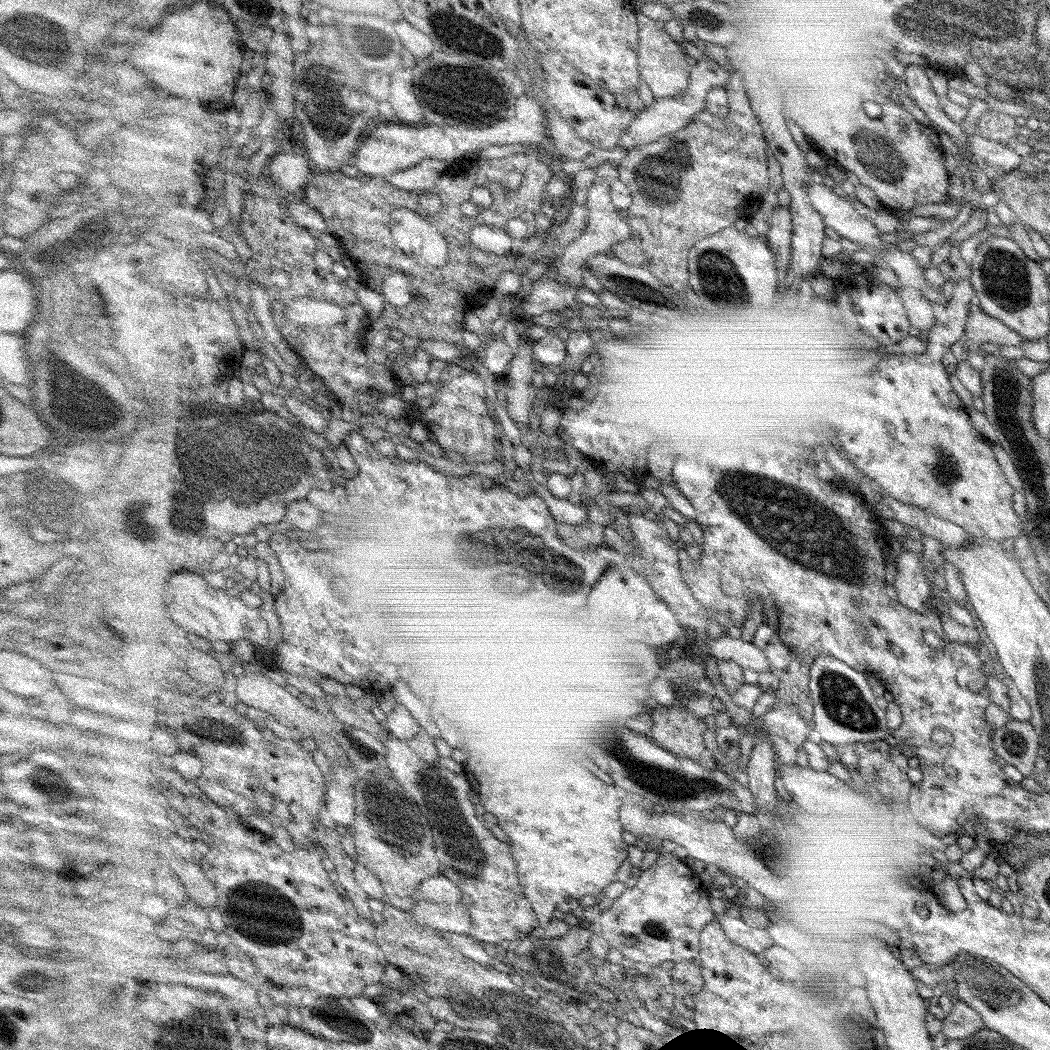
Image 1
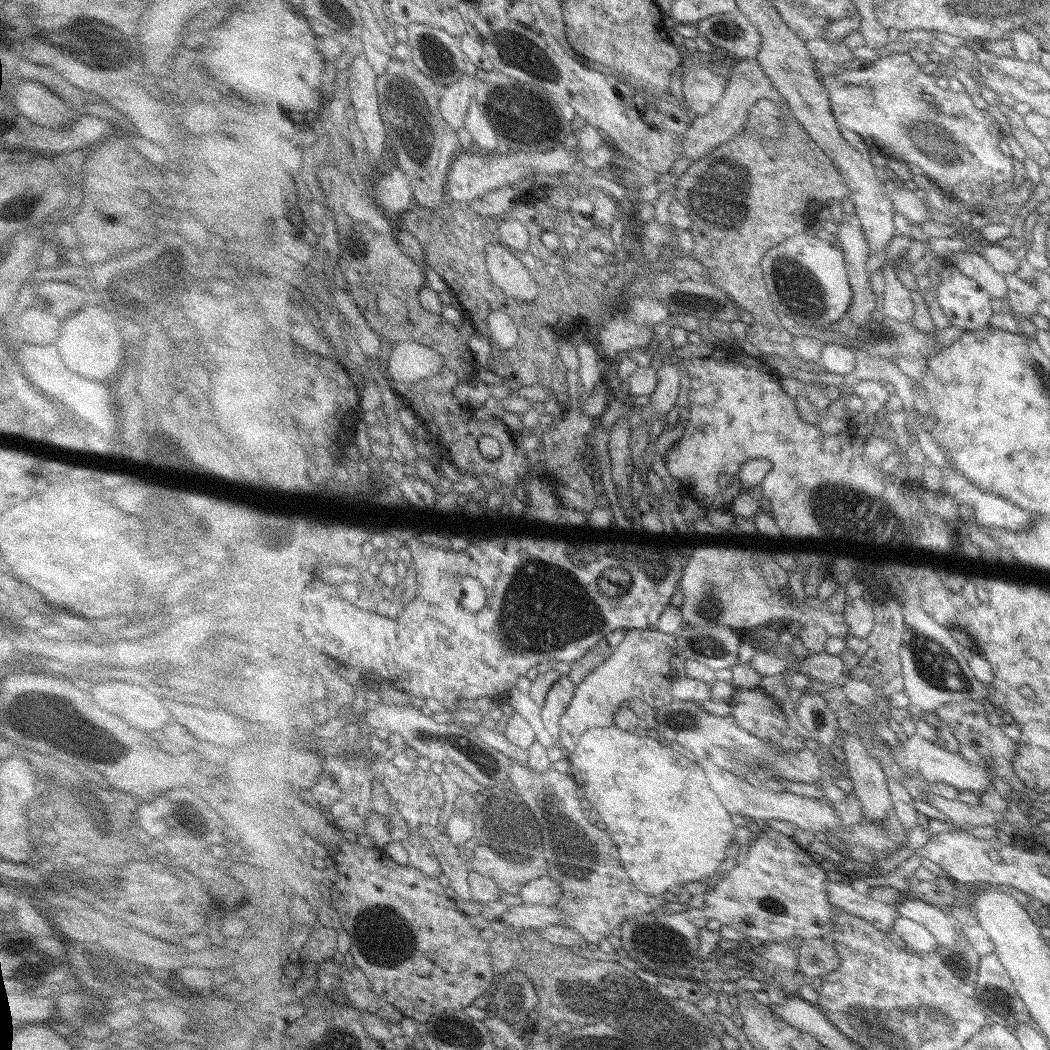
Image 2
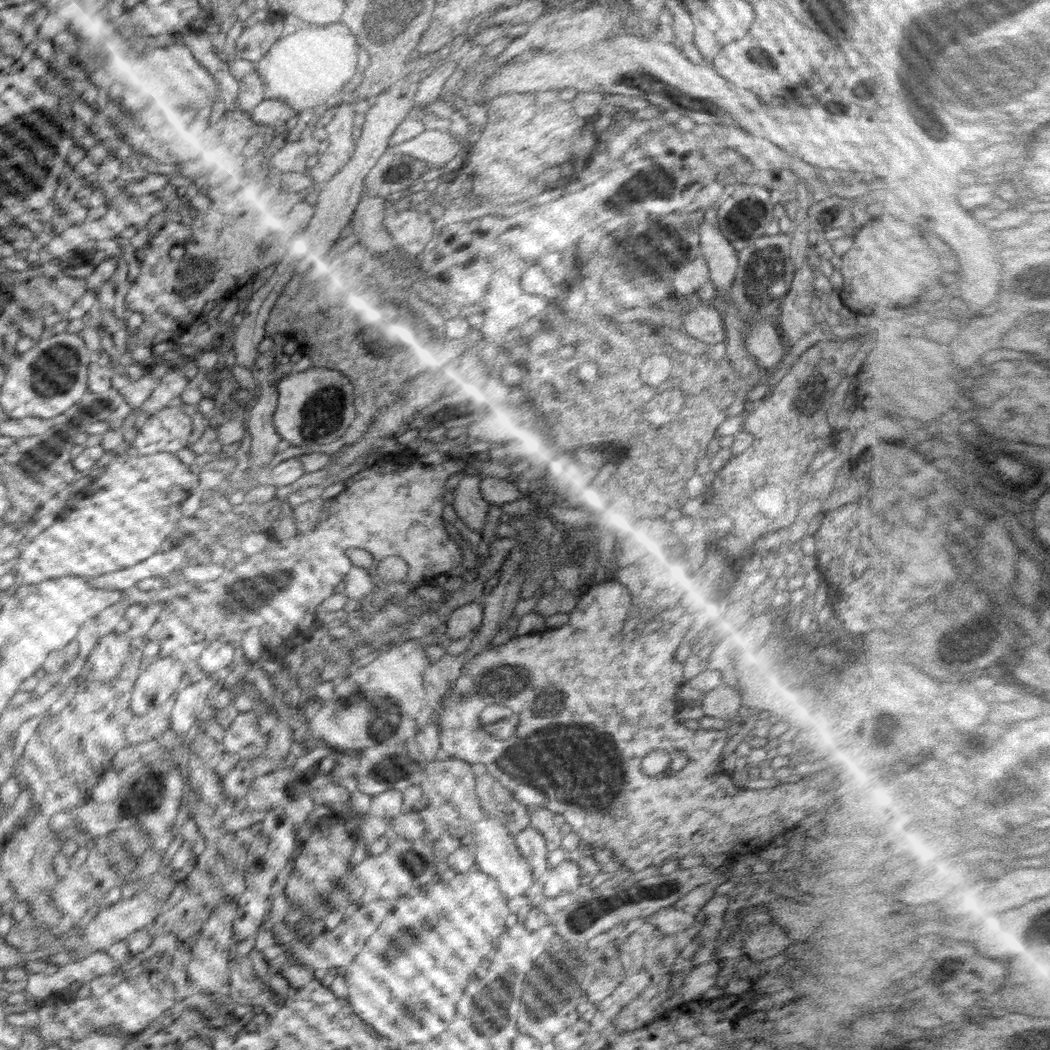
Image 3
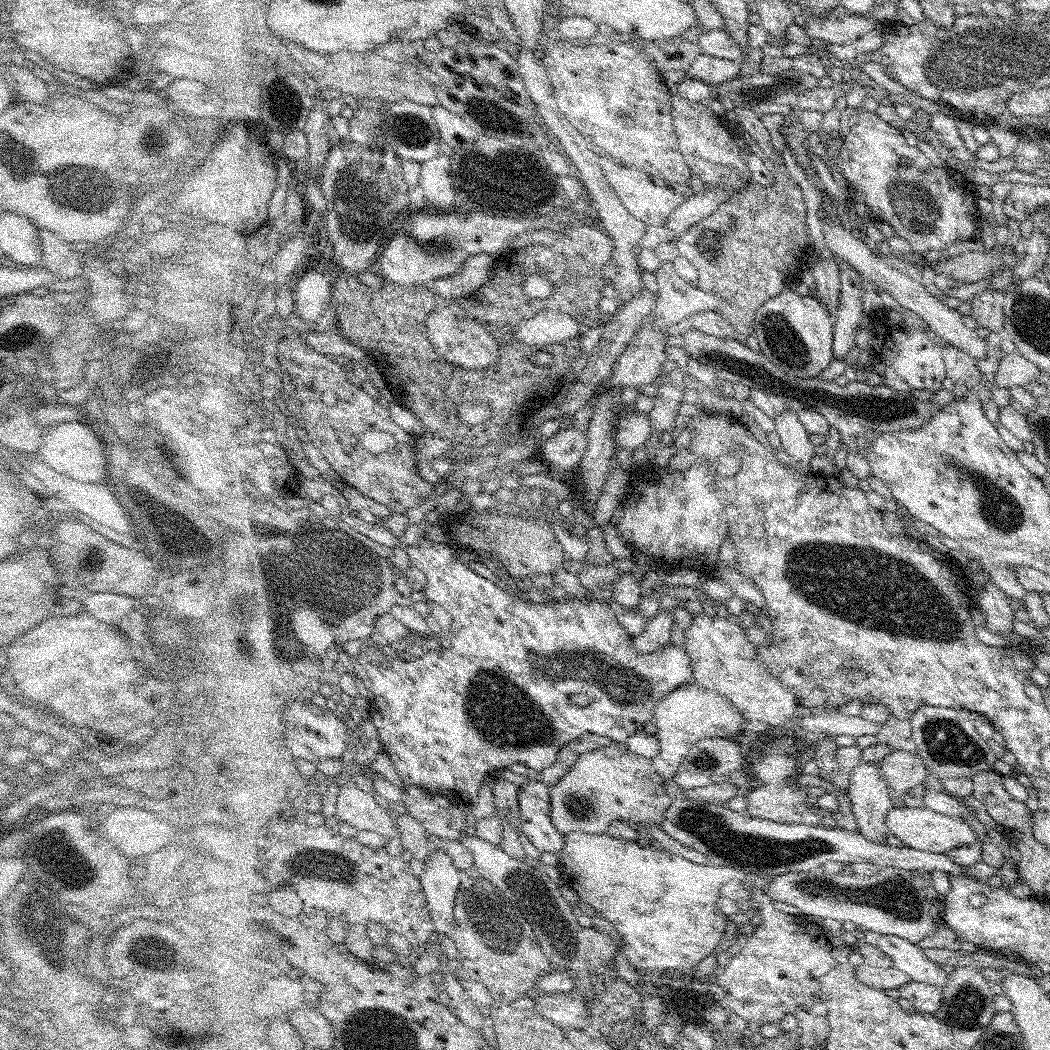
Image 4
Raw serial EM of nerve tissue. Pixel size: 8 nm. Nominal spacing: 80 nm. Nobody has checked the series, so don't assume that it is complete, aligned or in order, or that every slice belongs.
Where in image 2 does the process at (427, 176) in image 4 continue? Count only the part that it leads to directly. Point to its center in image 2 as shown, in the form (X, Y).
(480, 129)

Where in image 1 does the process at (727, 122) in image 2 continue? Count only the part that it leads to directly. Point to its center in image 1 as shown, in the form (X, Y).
(665, 116)

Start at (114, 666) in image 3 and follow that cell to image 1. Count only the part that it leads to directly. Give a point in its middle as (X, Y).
(910, 582)

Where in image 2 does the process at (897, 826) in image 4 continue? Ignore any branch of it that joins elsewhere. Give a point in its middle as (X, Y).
(936, 764)

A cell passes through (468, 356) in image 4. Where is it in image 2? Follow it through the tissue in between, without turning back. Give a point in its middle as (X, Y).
(506, 269)

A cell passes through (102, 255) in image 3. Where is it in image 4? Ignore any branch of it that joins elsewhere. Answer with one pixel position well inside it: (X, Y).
(1023, 201)

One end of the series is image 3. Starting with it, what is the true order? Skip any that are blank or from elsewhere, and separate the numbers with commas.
3, 2, 1, 4

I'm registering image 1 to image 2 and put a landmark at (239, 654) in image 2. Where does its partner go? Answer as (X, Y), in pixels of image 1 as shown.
(109, 629)

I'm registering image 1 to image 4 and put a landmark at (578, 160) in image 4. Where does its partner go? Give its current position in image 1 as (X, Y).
(535, 75)

